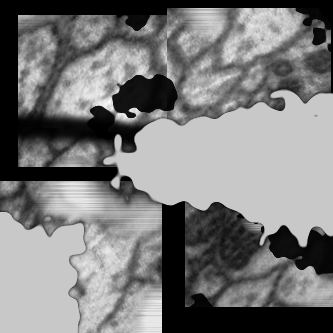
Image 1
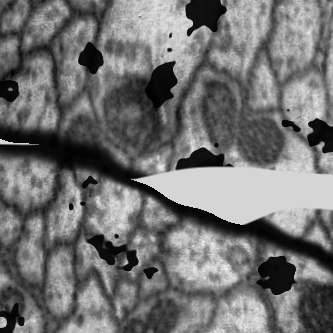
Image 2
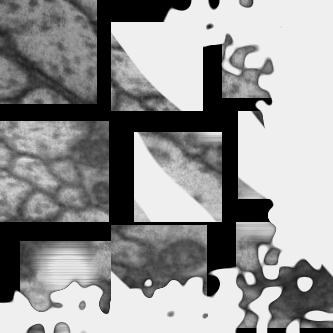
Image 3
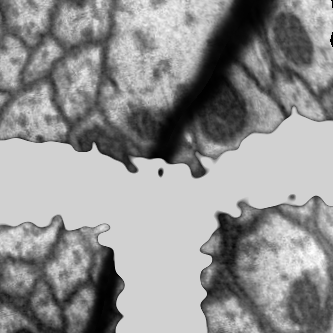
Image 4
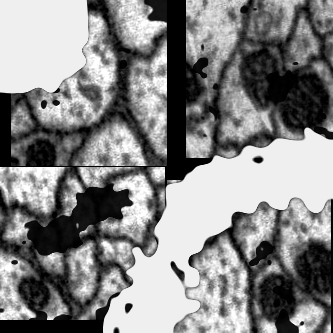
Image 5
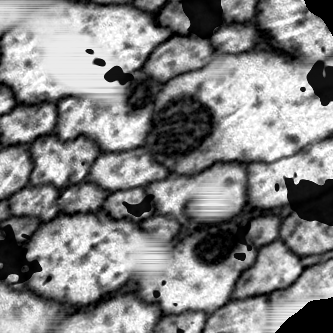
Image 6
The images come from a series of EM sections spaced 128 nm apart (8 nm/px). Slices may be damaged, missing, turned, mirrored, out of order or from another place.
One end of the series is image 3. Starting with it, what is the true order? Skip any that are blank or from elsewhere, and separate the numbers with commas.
3, 4, 5, 2, 1, 6

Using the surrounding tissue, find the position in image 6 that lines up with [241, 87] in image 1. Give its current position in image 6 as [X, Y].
[10, 200]

